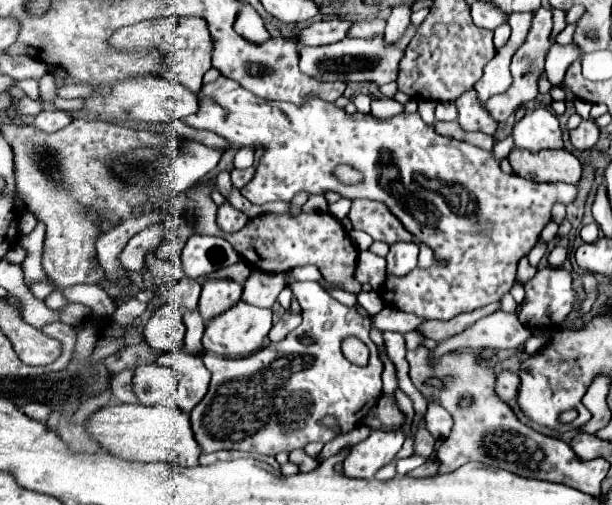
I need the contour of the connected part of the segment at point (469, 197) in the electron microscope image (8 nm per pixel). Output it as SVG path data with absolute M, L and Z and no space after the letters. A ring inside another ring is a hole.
M223 75L213 83L205 83L197 91L197 99L201 99L201 107L197 115L183 119L185 125L213 131L237 147L259 143L265 149L267 155L261 157L261 167L255 169L253 179L241 191L251 203L263 205L271 201L291 201L303 189L309 193L331 189L349 199L365 197L389 205L415 240L427 244L435 251L437 259L445 261L443 269L415 269L405 277L387 277L381 291L385 305L405 313L415 313L423 319L451 319L459 313L499 301L509 293L515 281L519 259L533 249L543 227L549 223L551 207L555 203L569 205L577 197L575 185L537 183L519 175L505 175L499 167L501 159L495 159L493 151L481 151L481 147L473 147L471 143L437 135L433 125L427 125L419 113L403 111L391 119L377 119L371 113L347 115L343 109L321 99L311 99L303 107L281 101L263 101ZM339 165L351 165L361 171L363 181L353 185L341 183L333 175Z

